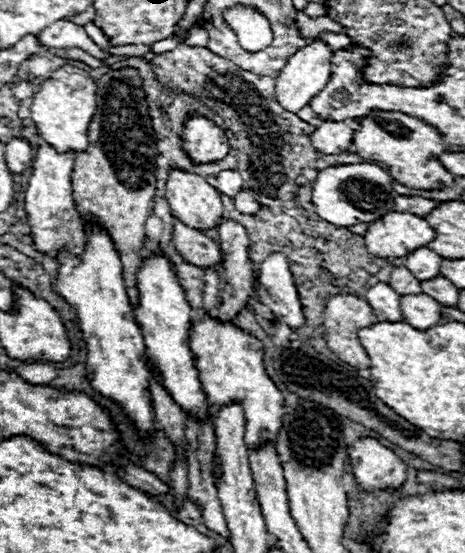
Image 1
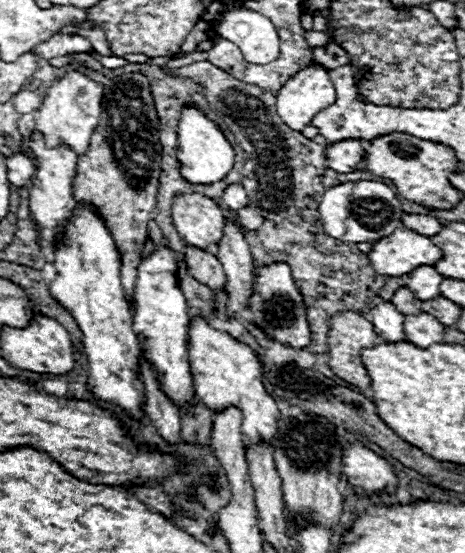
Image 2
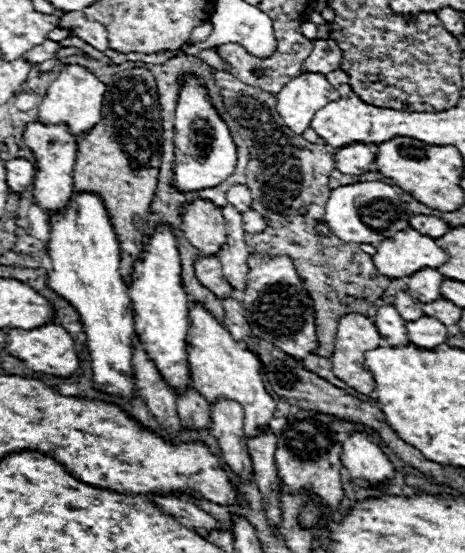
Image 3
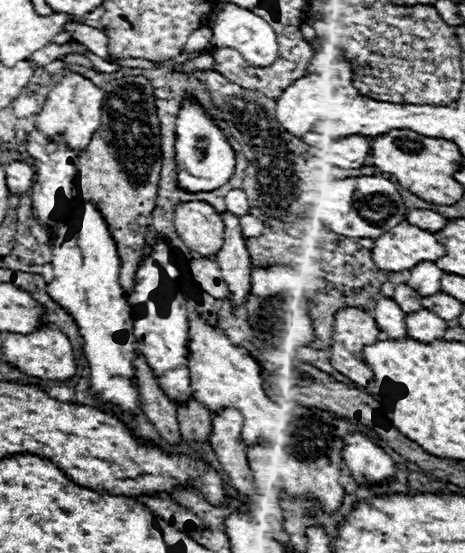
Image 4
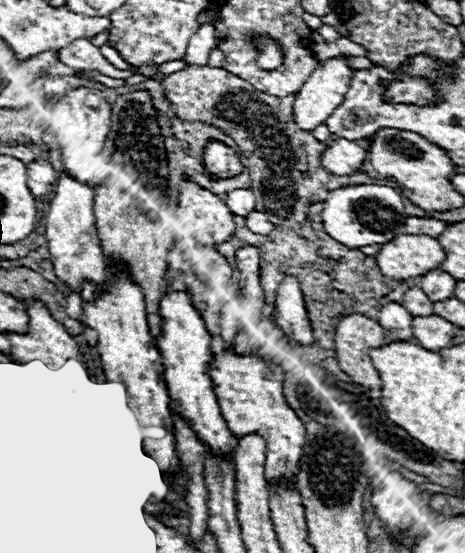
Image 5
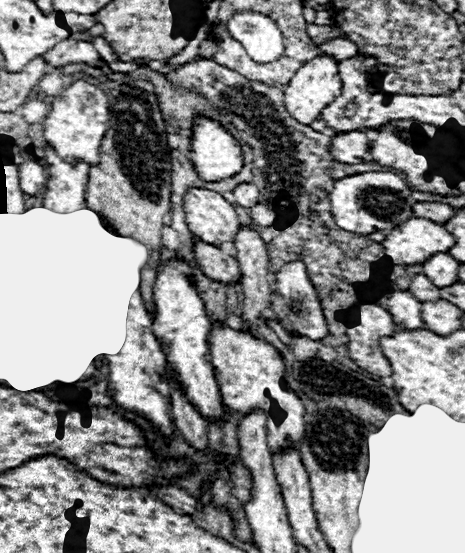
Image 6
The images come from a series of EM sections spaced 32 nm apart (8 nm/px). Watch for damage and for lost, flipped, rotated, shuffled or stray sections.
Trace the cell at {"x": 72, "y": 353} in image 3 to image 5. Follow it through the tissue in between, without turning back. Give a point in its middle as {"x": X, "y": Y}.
{"x": 48, "y": 355}

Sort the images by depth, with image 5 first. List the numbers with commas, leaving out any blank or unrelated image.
5, 1, 6, 2, 4, 3

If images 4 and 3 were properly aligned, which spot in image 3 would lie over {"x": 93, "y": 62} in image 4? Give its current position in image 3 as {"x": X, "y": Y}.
{"x": 94, "y": 57}

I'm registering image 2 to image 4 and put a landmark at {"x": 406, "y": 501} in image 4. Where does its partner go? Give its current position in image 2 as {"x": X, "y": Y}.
{"x": 405, "y": 506}

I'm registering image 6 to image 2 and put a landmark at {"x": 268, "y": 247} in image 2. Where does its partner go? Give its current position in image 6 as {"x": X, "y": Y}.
{"x": 284, "y": 243}

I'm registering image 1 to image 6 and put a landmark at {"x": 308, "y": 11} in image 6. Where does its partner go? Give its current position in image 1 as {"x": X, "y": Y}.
{"x": 300, "y": 2}

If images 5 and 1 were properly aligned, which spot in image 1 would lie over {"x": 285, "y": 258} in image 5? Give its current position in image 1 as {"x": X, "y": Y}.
{"x": 271, "y": 237}

